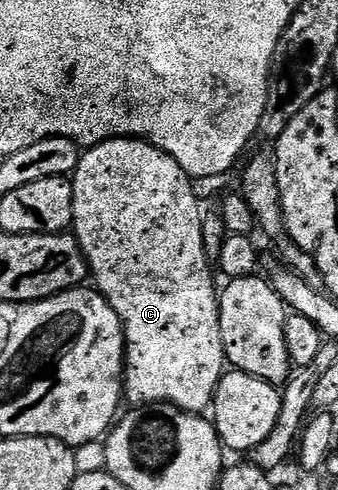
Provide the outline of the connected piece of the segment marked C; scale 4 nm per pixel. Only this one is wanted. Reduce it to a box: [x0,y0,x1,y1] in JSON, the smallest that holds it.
[71,139,227,413]

